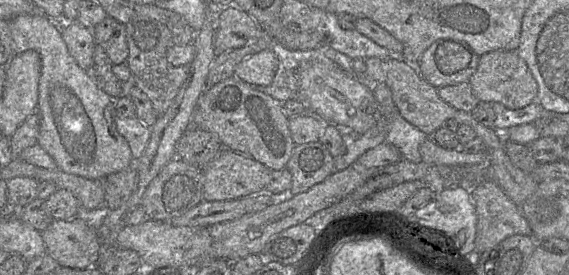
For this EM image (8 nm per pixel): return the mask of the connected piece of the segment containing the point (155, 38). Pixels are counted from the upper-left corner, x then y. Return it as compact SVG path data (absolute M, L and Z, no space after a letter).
M136 16L125 24L128 45L127 64L131 78L150 99L158 116L164 114L186 81L190 65L173 66L167 60L167 52L174 45L169 28L150 17Z

